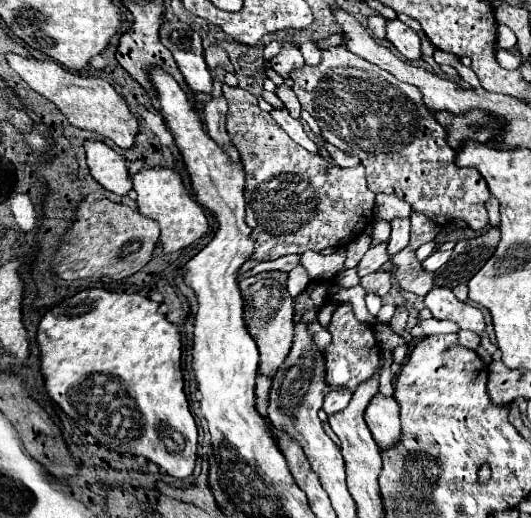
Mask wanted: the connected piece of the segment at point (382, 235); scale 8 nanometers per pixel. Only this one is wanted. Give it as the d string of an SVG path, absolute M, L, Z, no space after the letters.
M376 219L372 223L372 241L374 243L384 243L384 241L388 241L388 237L390 237L390 223L382 221L382 219Z

